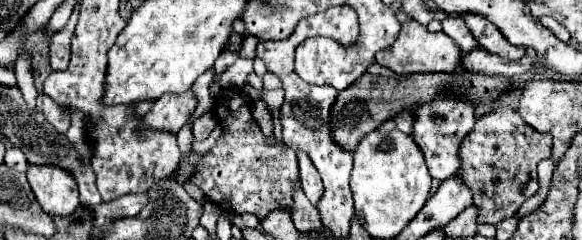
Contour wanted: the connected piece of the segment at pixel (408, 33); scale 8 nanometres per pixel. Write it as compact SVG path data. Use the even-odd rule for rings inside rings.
M405 21L397 41L393 43L393 47L379 51L375 55L375 61L387 69L391 69L397 75L409 75L409 73L453 73L461 67L461 49L457 47L457 43L453 43L453 39L449 39L445 33L431 33L425 27L421 27L419 23Z

